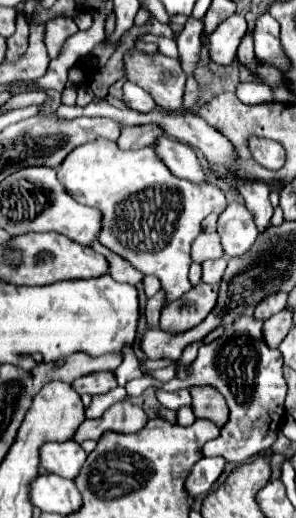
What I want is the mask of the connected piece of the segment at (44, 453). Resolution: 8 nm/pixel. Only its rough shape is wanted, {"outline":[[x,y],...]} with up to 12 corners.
{"outline":[[73,440],[41,446],[41,468],[75,478],[87,454]]}

